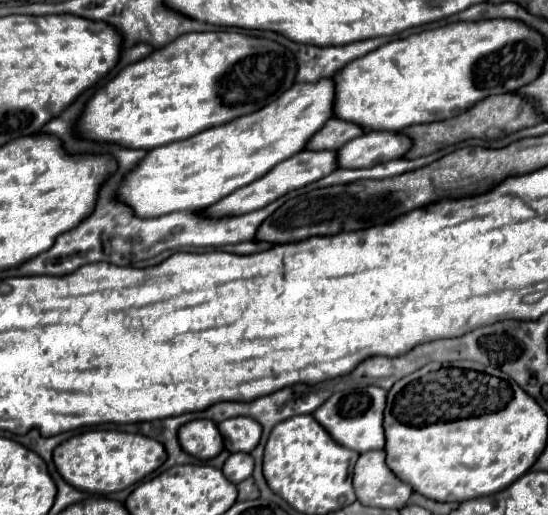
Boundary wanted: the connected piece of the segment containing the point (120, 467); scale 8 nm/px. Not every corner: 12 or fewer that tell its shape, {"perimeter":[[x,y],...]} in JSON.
{"perimeter":[[85,431],[53,451],[79,491],[109,495],[167,459],[141,433]]}

